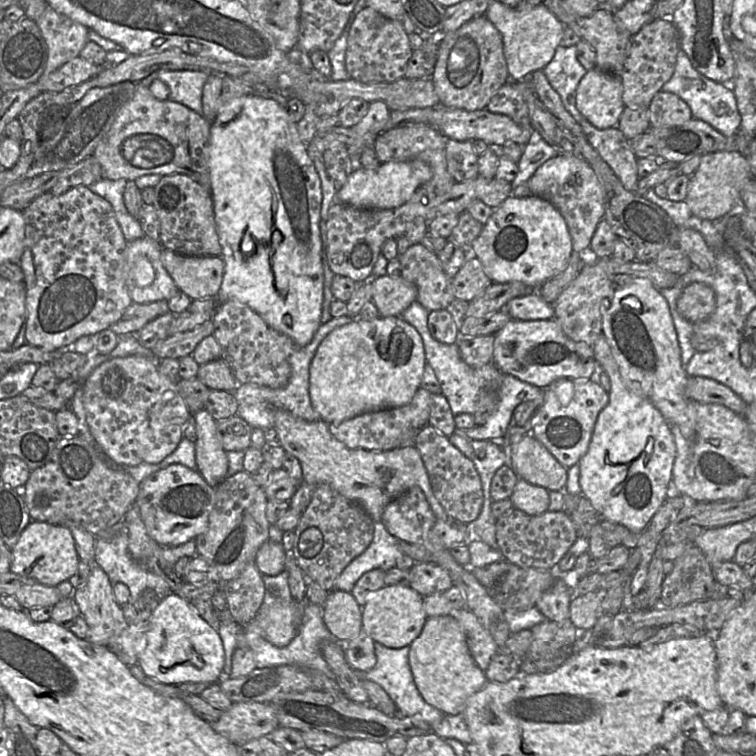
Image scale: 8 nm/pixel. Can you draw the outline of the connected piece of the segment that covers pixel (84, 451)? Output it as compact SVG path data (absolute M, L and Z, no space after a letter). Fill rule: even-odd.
M80 435L60 436L50 460L44 466L31 471L21 492L23 492L23 500L31 521L51 524L74 523L94 536L98 536L123 521L125 513L137 498L139 483L126 472L108 468L96 450Z

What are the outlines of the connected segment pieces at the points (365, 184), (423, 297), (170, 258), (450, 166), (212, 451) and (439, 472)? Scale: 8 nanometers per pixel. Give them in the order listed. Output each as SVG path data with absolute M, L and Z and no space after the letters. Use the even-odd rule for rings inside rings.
M420 159L381 163L377 169L353 171L337 191L337 201L364 209L393 209L407 202L432 177L431 167Z
M420 243L410 245L397 258L401 265L401 277L415 285L416 301L429 312L447 309L456 299L451 279L445 274L439 258L425 246Z
M163 249L161 257L178 289L192 300L216 298L225 266L221 256L188 257Z
M446 140L445 157L447 171L455 182L463 182L478 176L478 155L471 141Z
M202 409L193 416L197 434L195 442L197 471L215 488L227 477L229 466L227 452L218 438L217 422L208 411Z
M427 424L416 435L414 447L419 451L434 495L455 522L468 524L478 518L483 506L480 476L473 461L456 448L447 436Z

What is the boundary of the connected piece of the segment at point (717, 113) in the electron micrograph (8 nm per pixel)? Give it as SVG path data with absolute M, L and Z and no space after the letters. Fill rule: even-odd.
M679 50L674 73L661 90L678 95L688 104L694 118L707 122L727 138L733 139L740 131L741 115L734 93L722 83L713 81L699 73L692 66L683 50Z

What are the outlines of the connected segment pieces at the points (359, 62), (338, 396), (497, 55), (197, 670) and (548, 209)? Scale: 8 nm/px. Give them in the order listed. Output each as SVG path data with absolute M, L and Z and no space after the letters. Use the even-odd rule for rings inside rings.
M365 7L357 14L349 31L346 70L350 79L363 83L394 82L404 77L412 52L402 21L386 18L376 10Z
M400 316L378 317L372 321L353 319L351 323L340 326L330 332L319 345L314 358L310 364L309 395L314 410L319 414L320 419L327 424L338 424L347 419L366 412L374 412L384 409L391 409L408 404L416 391L420 388L426 358L422 338L417 330L408 324Z
M485 15L471 19L455 31L438 35L436 64L430 79L439 105L467 111L485 109L490 98L510 80L502 37Z
M170 592L158 601L152 611L146 646L138 657L138 665L147 676L167 685L187 682L219 683L224 675L224 661L224 647L218 631L199 615L188 600Z
M535 195L508 196L494 209L471 246L471 256L479 260L493 282L518 281L531 288L539 288L564 270L572 253L572 239L565 219L554 205Z

